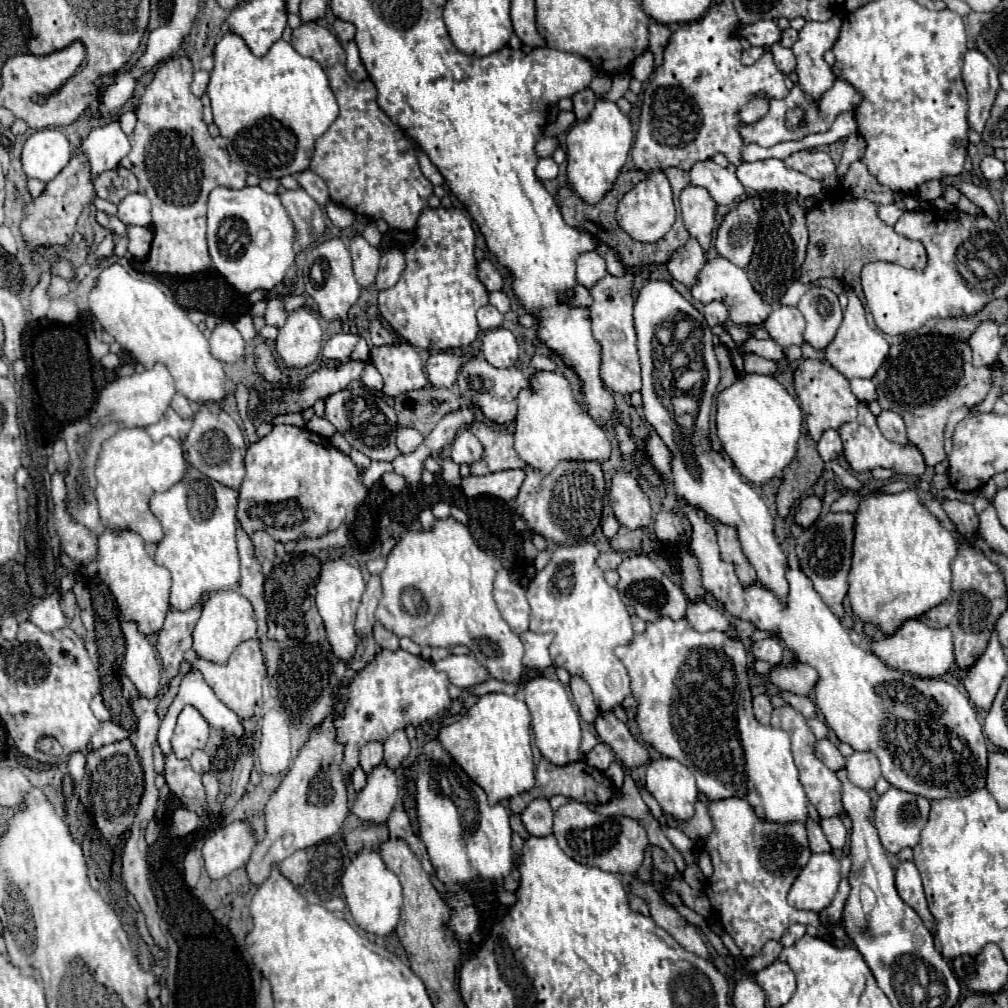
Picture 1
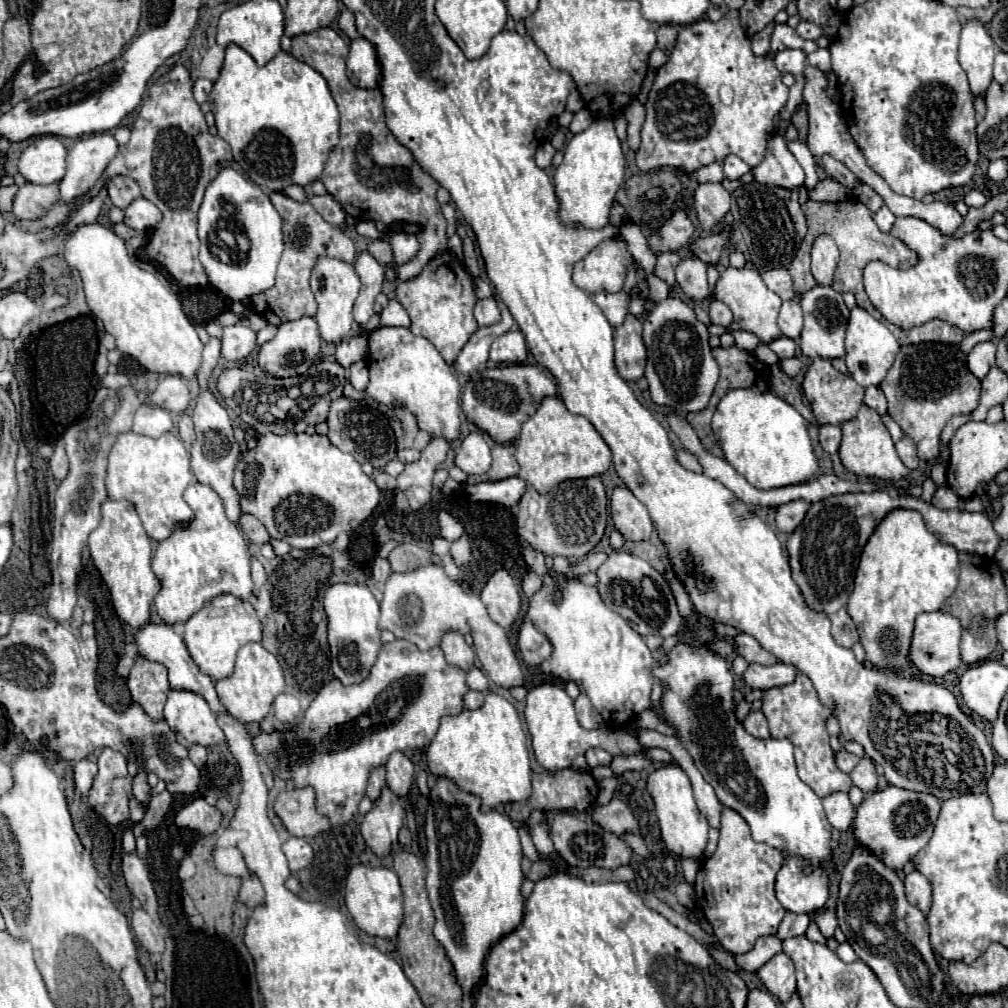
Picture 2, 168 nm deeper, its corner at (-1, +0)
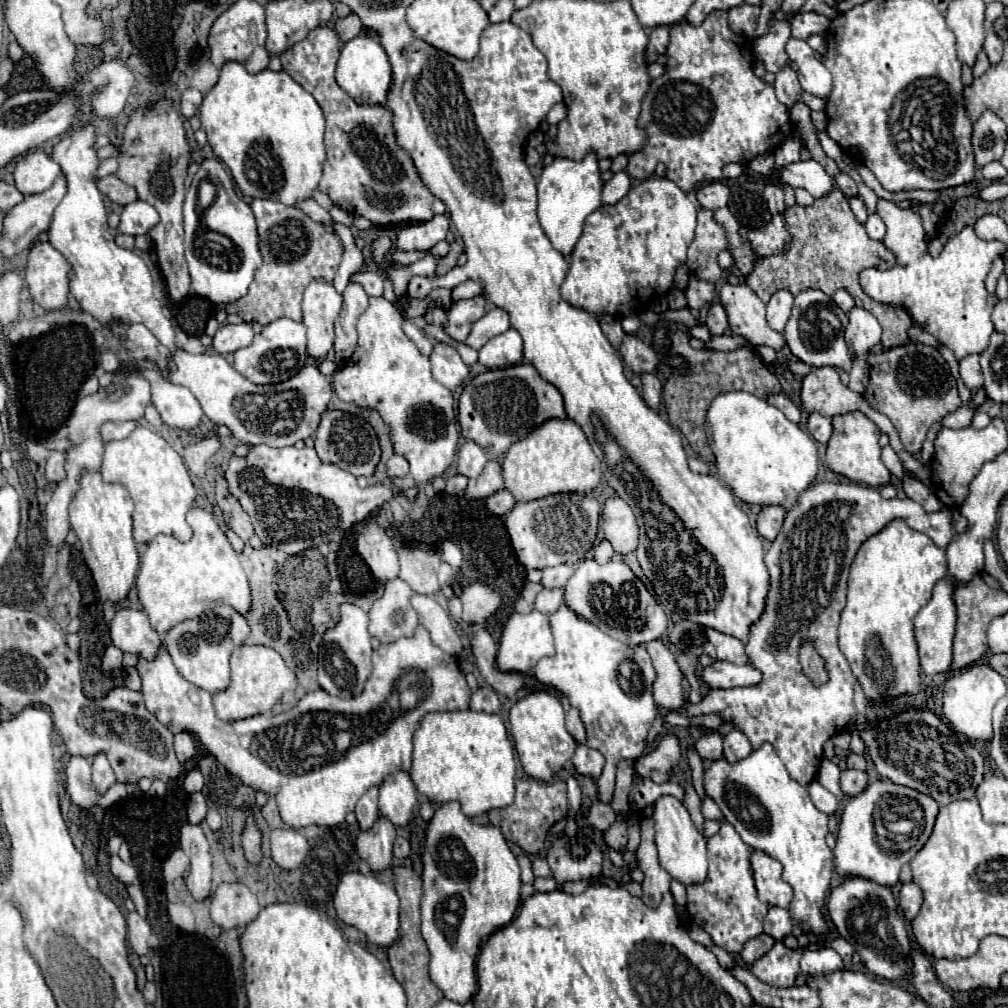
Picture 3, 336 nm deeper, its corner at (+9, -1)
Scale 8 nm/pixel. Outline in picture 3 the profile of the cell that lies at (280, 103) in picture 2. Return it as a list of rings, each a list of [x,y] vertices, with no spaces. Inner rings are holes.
[[[236,61],[226,63],[220,71],[218,83],[200,105],[200,121],[214,155],[228,165],[242,195],[252,199],[260,197],[280,201],[284,205],[296,207],[300,201],[310,199],[312,193],[318,189],[322,167],[326,161],[324,115],[316,99],[308,91],[304,91],[286,71],[276,73],[264,69],[256,75],[250,75]]]

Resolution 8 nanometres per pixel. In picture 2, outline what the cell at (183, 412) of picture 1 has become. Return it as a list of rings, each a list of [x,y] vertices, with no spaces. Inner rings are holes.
[[[188,410],[180,414],[178,430],[180,430],[180,438],[186,442],[186,446],[190,446],[194,442],[194,426],[192,426],[192,416]]]

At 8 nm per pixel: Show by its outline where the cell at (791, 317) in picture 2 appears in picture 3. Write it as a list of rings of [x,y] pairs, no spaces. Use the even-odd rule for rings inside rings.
[[[780,289],[776,291],[770,301],[768,301],[768,307],[766,307],[766,319],[768,319],[768,325],[776,331],[784,331],[784,325],[788,323],[790,319],[790,311],[792,311],[792,303],[794,303],[794,297],[790,291],[786,289]]]

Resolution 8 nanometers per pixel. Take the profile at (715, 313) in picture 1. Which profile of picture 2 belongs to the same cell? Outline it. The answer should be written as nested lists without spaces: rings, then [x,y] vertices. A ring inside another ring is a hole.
[[[710,300],[708,314],[710,314],[710,322],[712,324],[720,324],[720,326],[726,326],[726,328],[732,324],[732,312],[724,302]]]

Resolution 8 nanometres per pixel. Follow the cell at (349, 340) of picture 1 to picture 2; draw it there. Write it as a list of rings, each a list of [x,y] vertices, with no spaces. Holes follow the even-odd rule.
[[[390,300],[390,304],[382,310],[378,328],[382,328],[382,326],[404,326],[404,328],[410,326],[410,318],[408,318],[406,310],[396,300]]]

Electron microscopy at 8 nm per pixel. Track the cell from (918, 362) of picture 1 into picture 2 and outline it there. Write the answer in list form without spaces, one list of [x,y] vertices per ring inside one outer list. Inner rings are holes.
[[[922,342],[902,346],[896,362],[880,382],[888,400],[888,414],[900,424],[918,448],[920,460],[934,460],[940,452],[940,432],[954,414],[970,414],[978,408],[982,382],[968,370],[966,354],[956,344]]]

